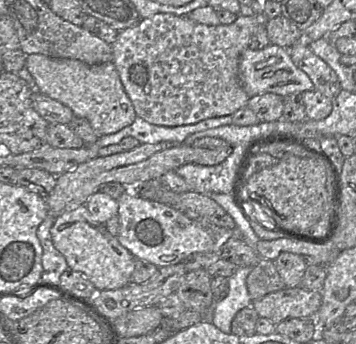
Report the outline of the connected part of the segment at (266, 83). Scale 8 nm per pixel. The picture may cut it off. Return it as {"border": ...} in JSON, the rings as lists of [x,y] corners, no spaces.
{"border":[[[269,44],[262,50],[247,48],[239,63],[239,80],[249,97],[273,93],[285,97],[293,93],[315,90],[309,76],[292,61],[289,49]]]}

